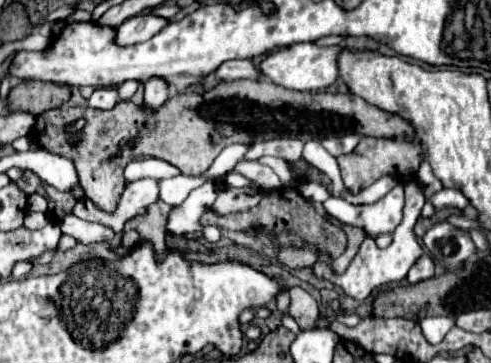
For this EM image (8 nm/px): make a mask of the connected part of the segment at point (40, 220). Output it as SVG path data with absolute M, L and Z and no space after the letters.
M28 211L28 213L26 213L26 219L24 219L24 227L34 231L34 229L44 227L48 221L50 221L50 219L48 219L46 213L34 213L34 211Z

